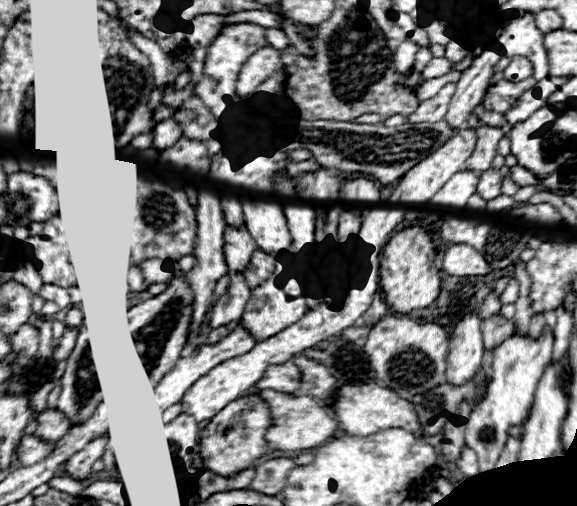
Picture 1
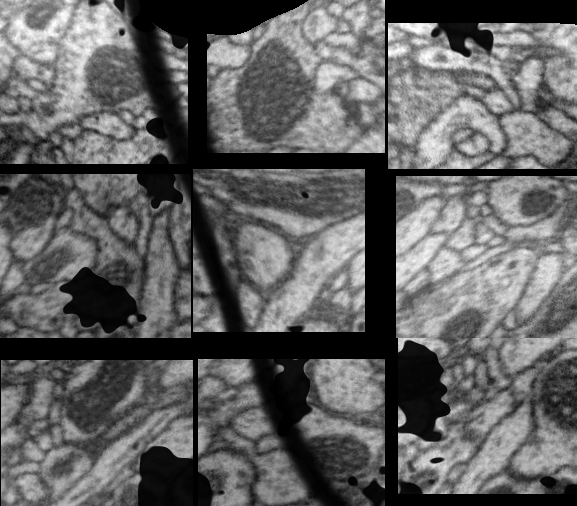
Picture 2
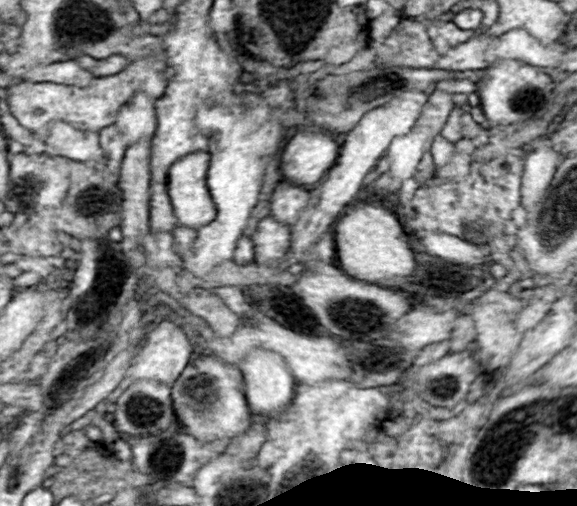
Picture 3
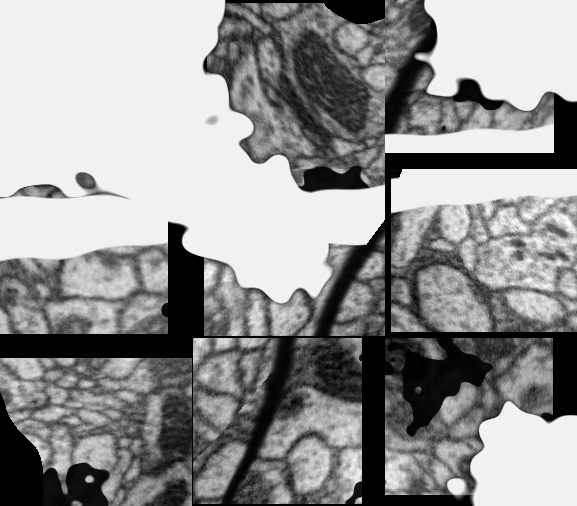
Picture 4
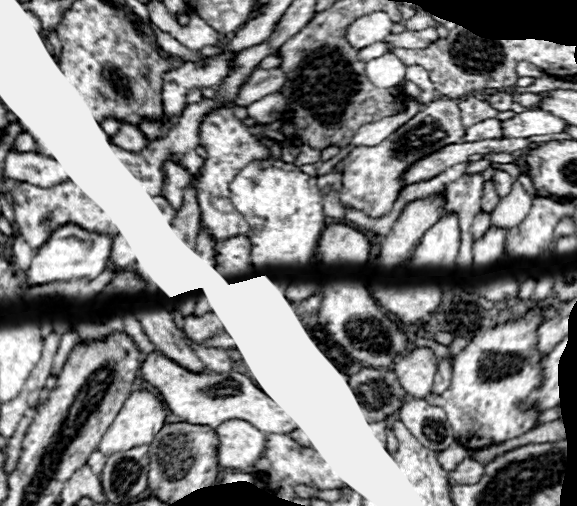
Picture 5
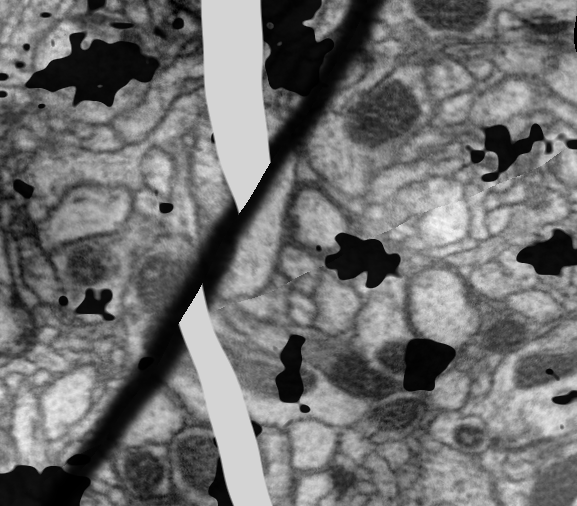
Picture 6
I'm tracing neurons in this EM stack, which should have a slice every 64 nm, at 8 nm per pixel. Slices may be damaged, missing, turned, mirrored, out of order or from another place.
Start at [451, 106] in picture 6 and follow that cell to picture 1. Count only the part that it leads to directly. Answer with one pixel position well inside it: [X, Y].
[527, 104]

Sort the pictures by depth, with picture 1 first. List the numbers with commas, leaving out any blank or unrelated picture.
1, 2, 3, 4, 5, 6

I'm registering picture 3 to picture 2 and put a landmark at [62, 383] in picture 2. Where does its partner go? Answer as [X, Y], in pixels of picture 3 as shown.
[66, 293]

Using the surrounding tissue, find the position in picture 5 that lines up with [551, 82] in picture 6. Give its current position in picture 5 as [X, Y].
[565, 115]

